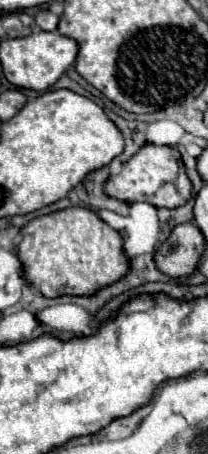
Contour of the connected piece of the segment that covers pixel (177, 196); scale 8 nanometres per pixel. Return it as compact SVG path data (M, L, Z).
M144 144L130 160L122 164L122 172L104 182L104 194L122 202L148 202L158 208L178 208L192 198L192 184L184 172L180 152L172 146Z

